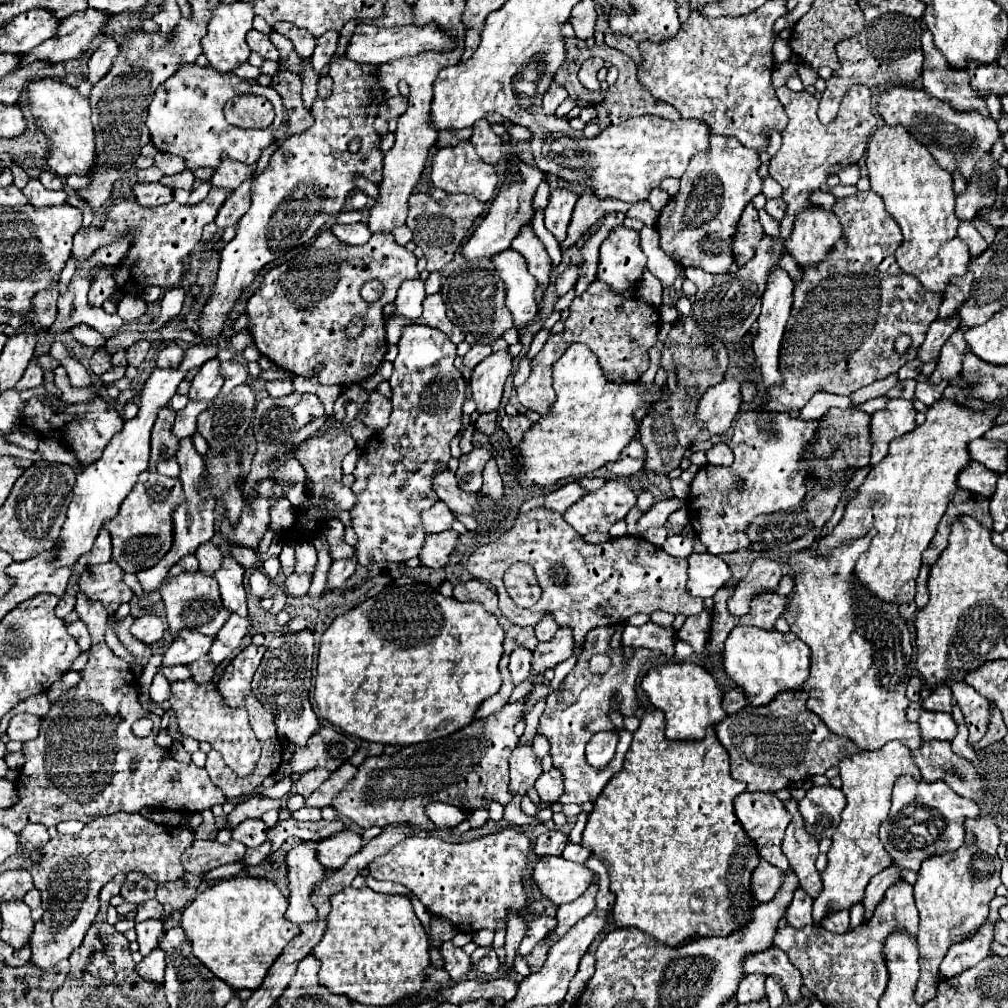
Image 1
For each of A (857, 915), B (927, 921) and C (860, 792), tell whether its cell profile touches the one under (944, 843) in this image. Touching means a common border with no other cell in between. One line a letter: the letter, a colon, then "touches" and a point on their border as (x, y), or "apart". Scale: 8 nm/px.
A: touches (864, 909)
B: touches (957, 848)
C: touches (881, 824)

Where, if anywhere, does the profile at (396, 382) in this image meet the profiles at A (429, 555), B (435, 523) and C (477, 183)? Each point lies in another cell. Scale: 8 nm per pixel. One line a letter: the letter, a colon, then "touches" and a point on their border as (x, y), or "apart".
A: touches (423, 545)
B: touches (421, 516)
C: apart

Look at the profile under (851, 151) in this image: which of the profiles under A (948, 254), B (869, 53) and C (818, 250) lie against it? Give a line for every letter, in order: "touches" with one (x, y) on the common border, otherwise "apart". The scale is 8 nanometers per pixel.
A: touches (869, 140)
B: touches (839, 104)
C: touches (794, 221)

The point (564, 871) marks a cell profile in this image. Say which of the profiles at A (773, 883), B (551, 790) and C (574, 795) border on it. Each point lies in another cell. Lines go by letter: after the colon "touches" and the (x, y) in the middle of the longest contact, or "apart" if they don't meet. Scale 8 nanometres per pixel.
A: apart
B: apart
C: apart

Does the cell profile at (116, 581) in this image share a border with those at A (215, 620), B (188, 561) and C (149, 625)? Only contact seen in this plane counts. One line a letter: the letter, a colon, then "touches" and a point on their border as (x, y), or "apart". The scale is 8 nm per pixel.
A: apart
B: apart
C: apart

